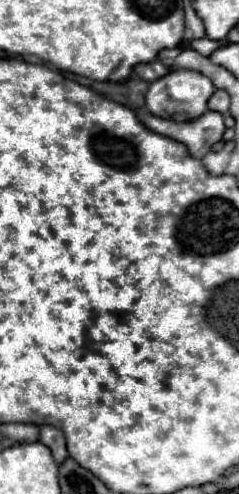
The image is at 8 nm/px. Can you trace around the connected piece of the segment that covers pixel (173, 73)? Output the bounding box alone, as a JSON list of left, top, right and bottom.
[146,69,214,121]

